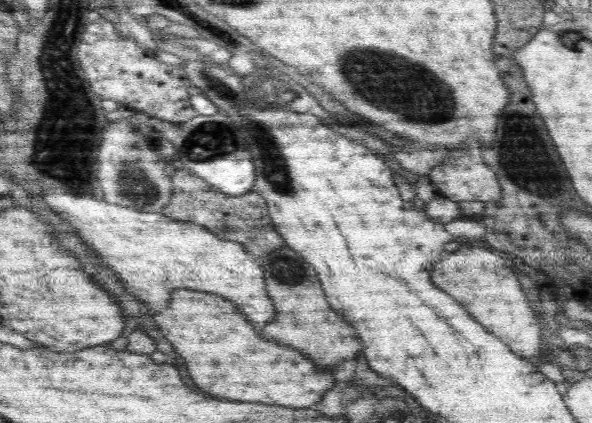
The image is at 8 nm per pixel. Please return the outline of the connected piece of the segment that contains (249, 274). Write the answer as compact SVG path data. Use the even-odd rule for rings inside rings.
M42 186L42 193L46 203L80 232L78 235L94 248L106 267L120 274L126 291L136 299L163 308L170 304L170 292L184 288L224 297L252 320L252 326L260 324L256 330L277 316L266 291L264 267L241 244L222 240L199 224L174 220L162 212L140 212L54 186Z

